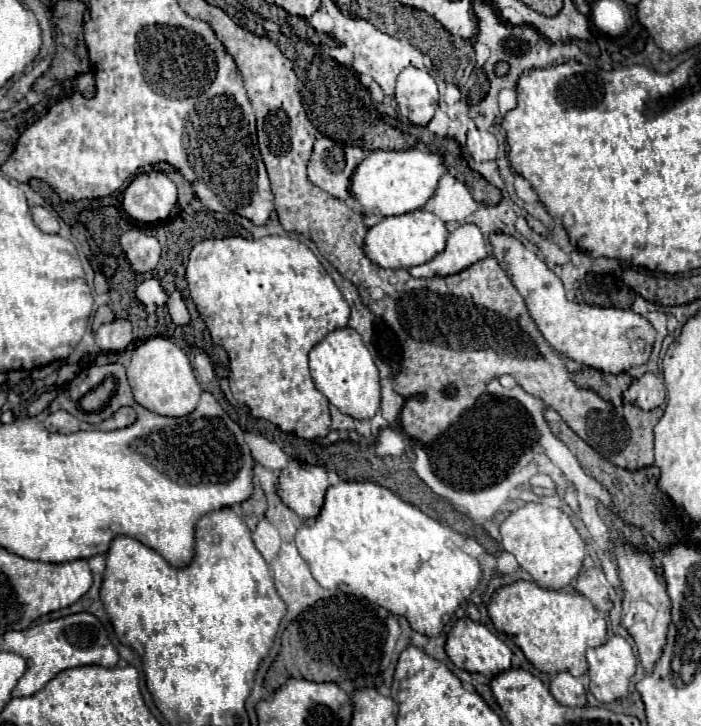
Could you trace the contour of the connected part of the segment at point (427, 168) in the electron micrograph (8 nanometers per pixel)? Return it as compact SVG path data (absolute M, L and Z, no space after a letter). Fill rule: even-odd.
M416 148L404 152L374 150L354 168L350 194L360 204L364 216L400 216L422 208L434 194L438 180L446 172L444 158Z

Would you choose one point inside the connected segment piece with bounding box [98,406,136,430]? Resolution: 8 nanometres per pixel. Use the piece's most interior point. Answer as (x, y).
(124, 417)

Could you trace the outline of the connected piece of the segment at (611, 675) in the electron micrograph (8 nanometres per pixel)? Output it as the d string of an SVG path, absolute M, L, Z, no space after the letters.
M612 636L612 638L608 638L606 644L602 644L598 648L588 648L586 660L588 660L588 678L590 678L588 690L596 696L596 700L612 702L612 700L628 694L630 678L636 672L636 658L634 658L632 646L626 638Z

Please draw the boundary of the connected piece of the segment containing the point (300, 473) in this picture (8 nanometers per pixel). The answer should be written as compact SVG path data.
M288 458L288 466L278 476L276 492L300 518L314 520L324 504L328 486L330 482L324 468Z

